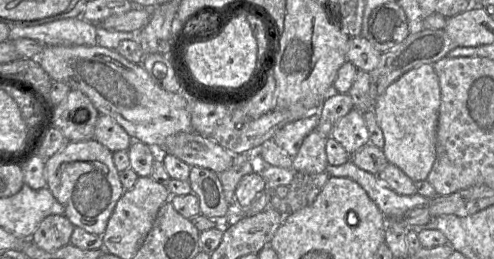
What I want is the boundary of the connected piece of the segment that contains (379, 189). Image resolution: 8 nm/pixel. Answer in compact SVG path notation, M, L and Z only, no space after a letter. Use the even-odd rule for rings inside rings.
M351 160L340 166L329 165L326 172L330 177L350 178L357 182L387 218L398 218L406 211L427 206L430 199L419 194L400 195L380 181L376 174L357 167Z

